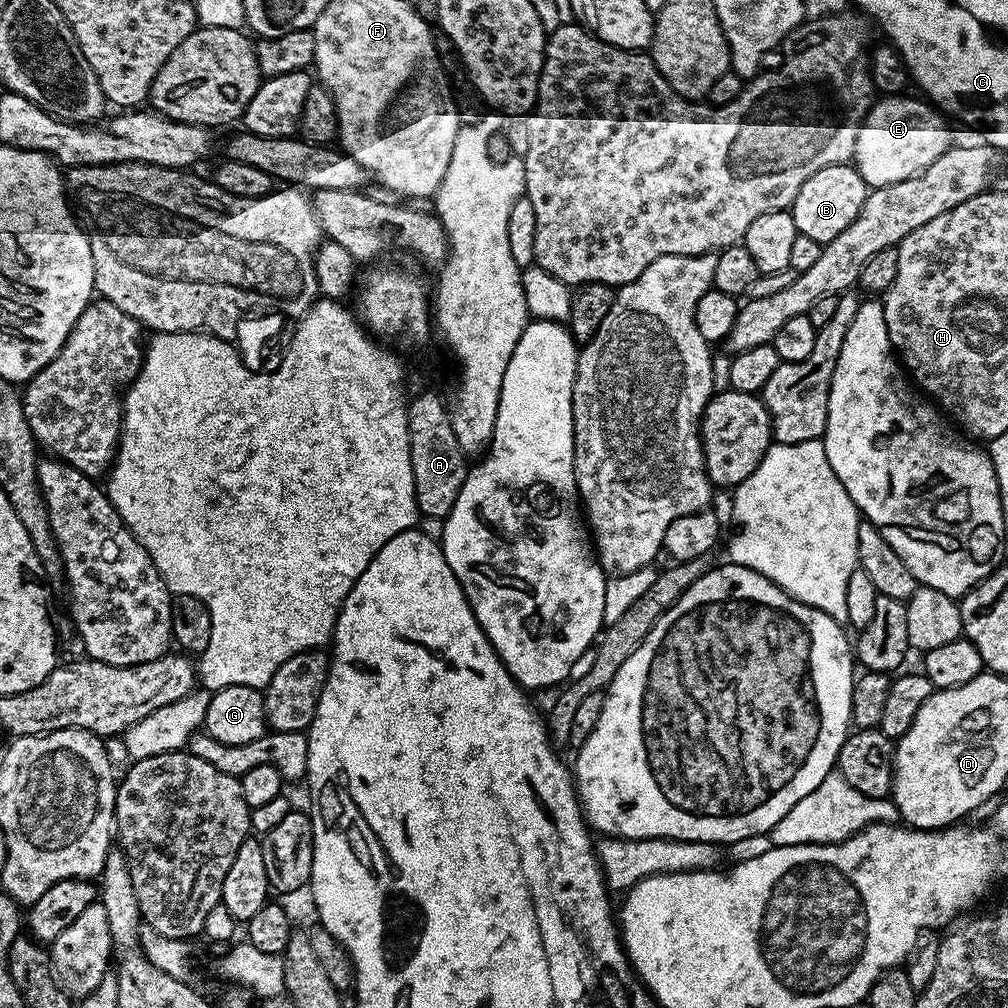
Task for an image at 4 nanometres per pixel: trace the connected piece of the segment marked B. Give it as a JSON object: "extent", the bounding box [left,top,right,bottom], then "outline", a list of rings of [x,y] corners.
{"extent":[790,163,869,246],"outline":[[[851,163],[826,166],[826,170],[818,170],[818,174],[811,176],[802,190],[798,190],[798,198],[794,198],[792,203],[790,211],[797,233],[806,238],[814,238],[822,246],[830,243],[838,238],[838,234],[842,234],[842,230],[846,230],[846,226],[854,222],[869,191],[868,185]]]}

